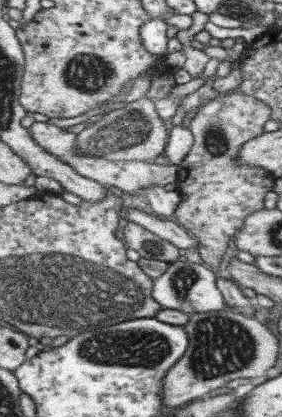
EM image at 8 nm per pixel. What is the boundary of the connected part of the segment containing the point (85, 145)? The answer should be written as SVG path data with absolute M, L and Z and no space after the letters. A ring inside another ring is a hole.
M142 98L126 108L105 114L98 122L78 134L78 153L108 160L151 160L165 152L168 128L155 110L155 105Z

